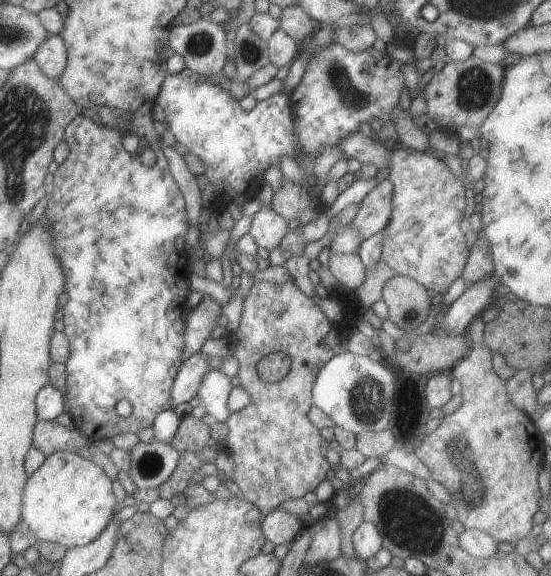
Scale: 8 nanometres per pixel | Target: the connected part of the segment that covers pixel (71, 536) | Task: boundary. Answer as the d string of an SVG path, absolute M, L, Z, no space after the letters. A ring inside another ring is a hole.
M56 451L47 456L43 465L33 475L28 476L23 494L22 520L39 540L61 544L66 548L87 545L101 535L115 516L117 499L111 484L111 479L105 474L100 463L94 463L79 453Z

